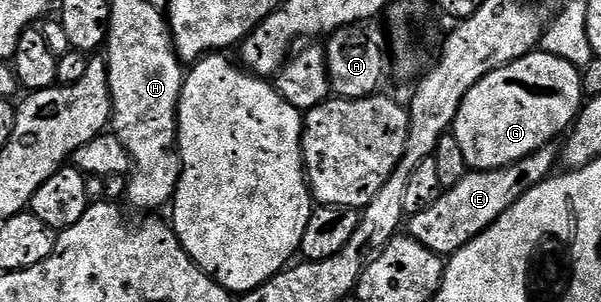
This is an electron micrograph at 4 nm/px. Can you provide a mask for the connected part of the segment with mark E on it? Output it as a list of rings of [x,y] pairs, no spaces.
[[[550,144],[503,168],[470,170],[463,176],[463,180],[459,180],[459,184],[448,187],[441,193],[439,200],[435,200],[435,204],[431,204],[427,212],[412,215],[407,222],[407,233],[409,237],[419,240],[419,244],[431,248],[431,252],[442,256],[453,254],[475,240],[475,236],[483,233],[488,226],[493,226],[495,220],[499,220],[499,216],[507,212],[507,208],[516,204],[531,188],[545,182],[558,166],[558,147]]]

